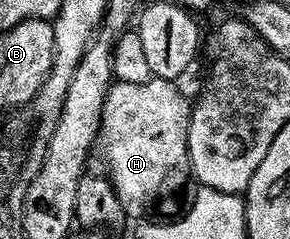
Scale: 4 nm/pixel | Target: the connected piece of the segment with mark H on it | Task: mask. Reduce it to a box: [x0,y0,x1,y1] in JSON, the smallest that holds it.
[98,77,192,218]

